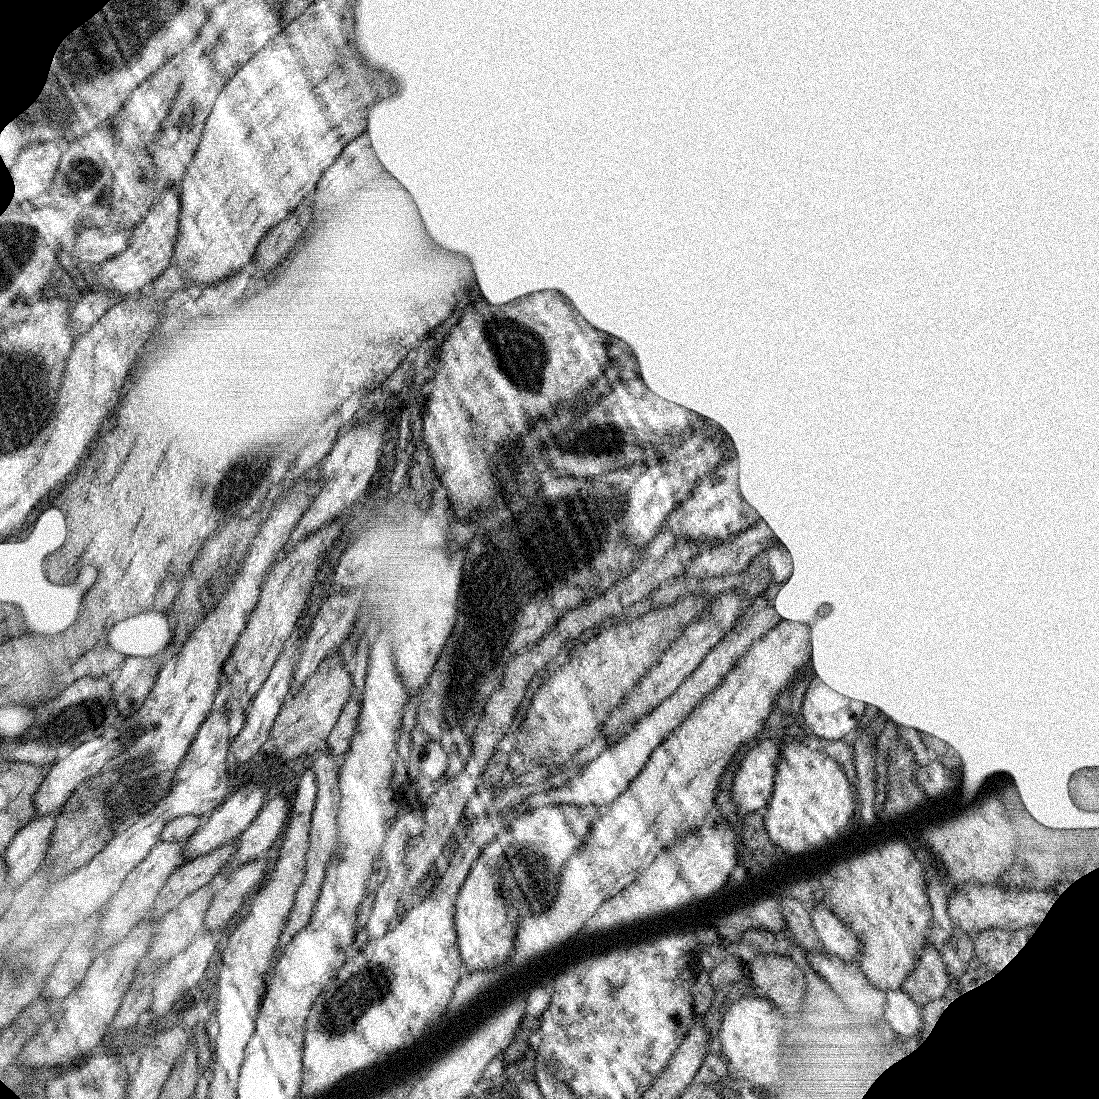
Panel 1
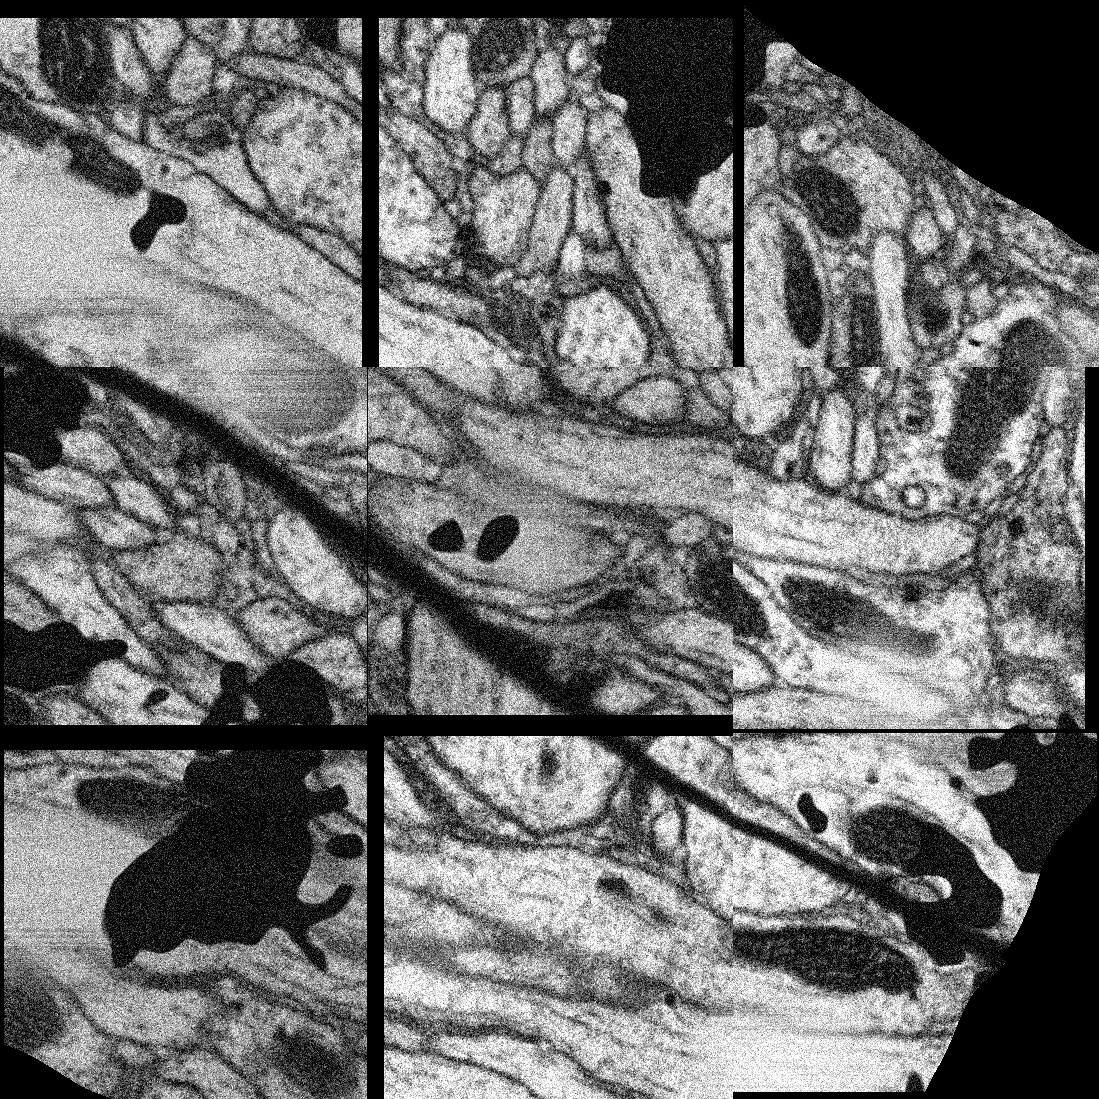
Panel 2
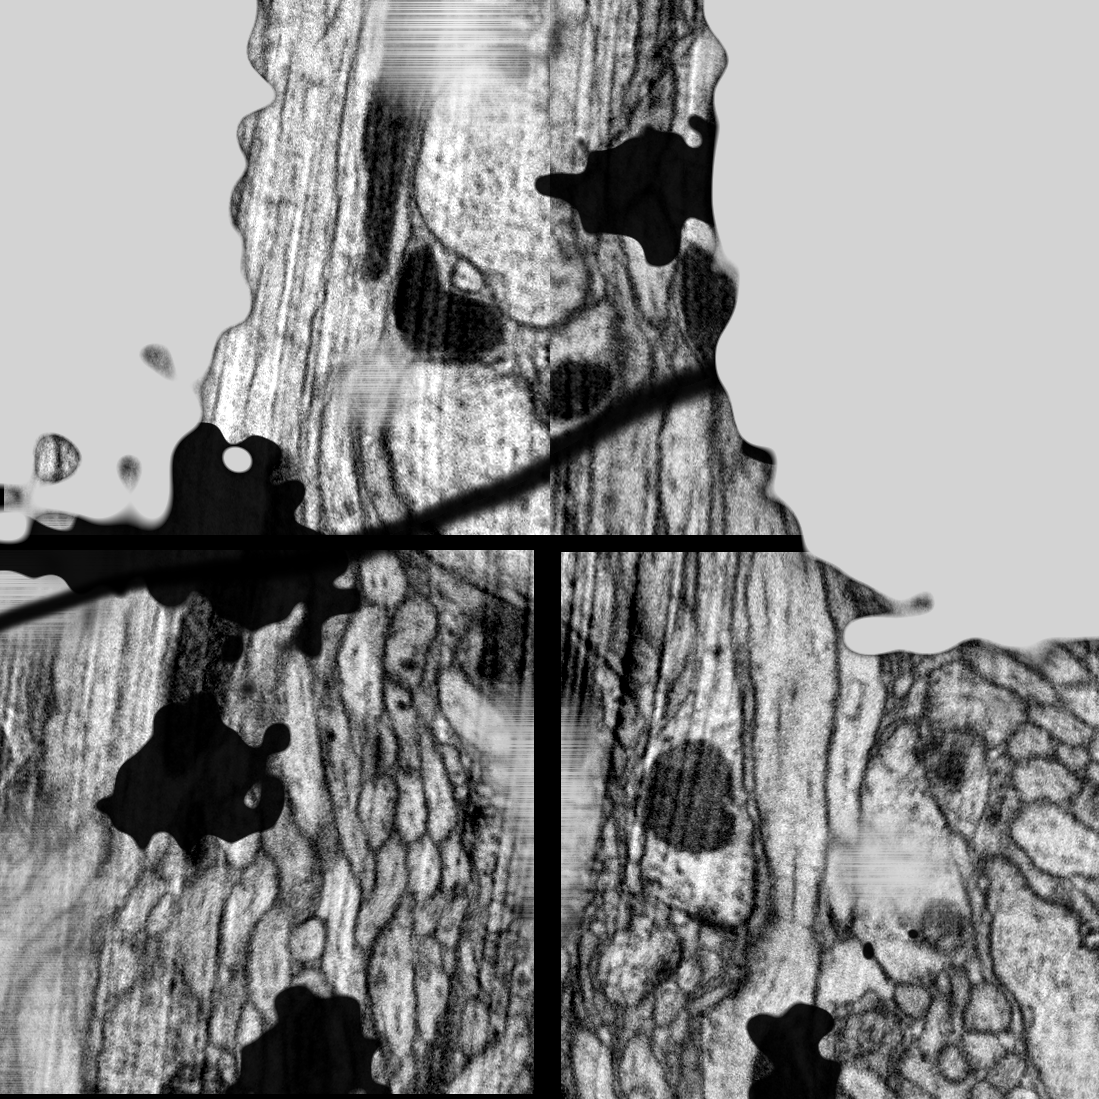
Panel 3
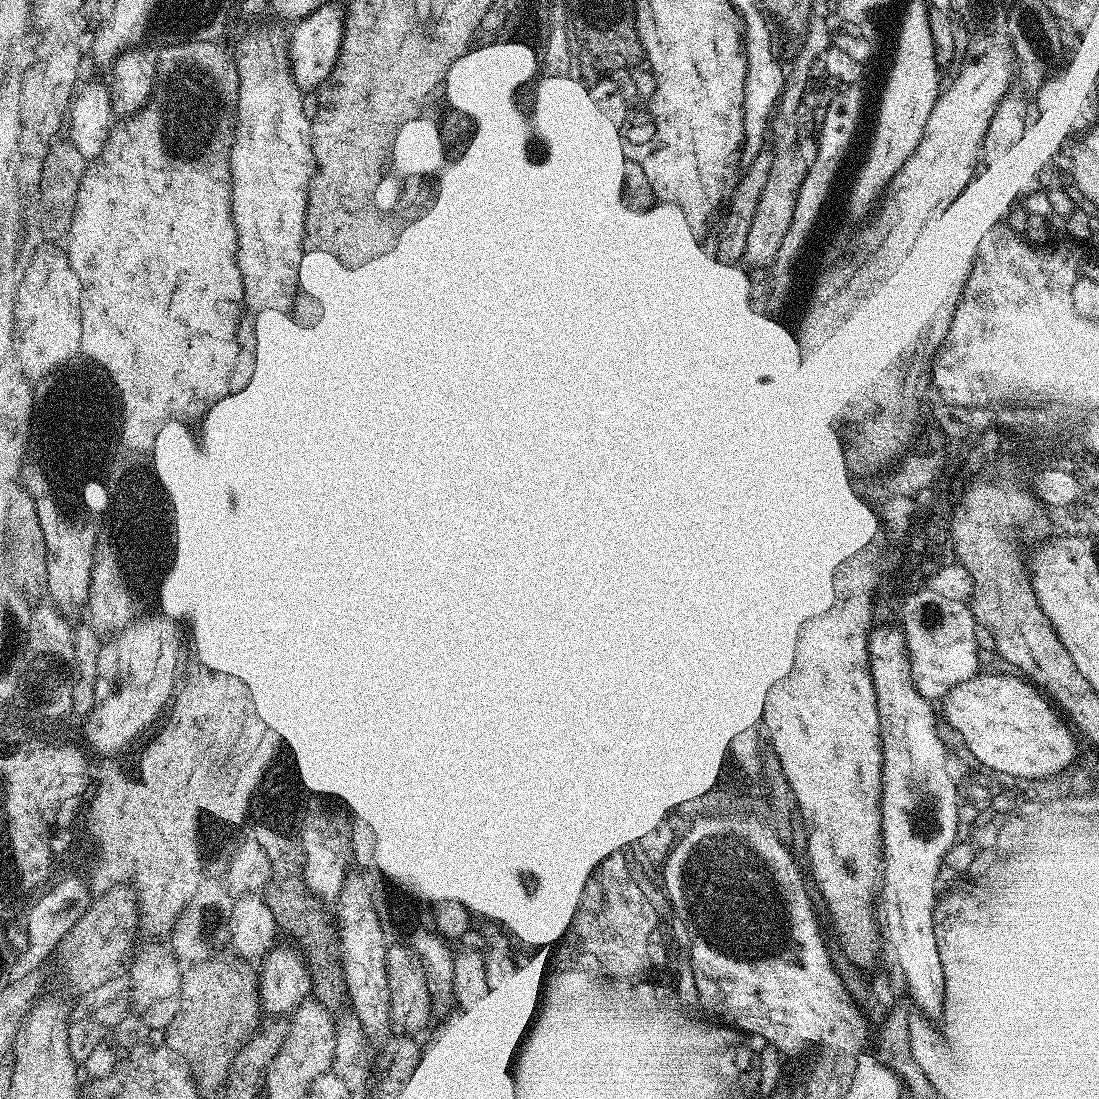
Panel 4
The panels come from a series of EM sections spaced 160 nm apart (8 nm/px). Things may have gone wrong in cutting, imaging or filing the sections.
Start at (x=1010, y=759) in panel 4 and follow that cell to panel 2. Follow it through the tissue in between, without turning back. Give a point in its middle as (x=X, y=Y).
(x=600, y=337)

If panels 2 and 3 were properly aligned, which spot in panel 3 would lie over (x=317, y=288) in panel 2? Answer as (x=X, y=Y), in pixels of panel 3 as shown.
(x=798, y=831)

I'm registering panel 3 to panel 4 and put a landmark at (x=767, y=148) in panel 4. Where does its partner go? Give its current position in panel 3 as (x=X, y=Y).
(x=645, y=37)

